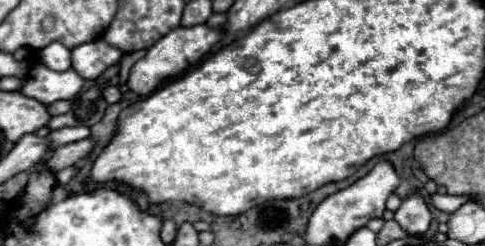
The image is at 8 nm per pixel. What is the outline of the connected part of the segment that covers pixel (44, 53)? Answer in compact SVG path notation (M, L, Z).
M51 43L39 51L39 61L53 71L67 71L71 67L71 51L61 43Z

